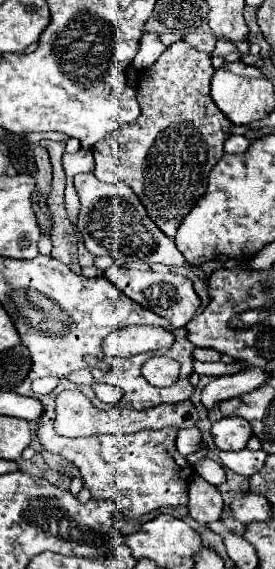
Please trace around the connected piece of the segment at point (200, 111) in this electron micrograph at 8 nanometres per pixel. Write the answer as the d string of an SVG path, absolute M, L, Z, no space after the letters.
M184 41L172 43L156 59L156 63L152 63L152 69L146 69L140 75L136 87L136 99L142 111L140 117L134 123L126 123L116 131L108 133L108 137L100 139L92 149L96 161L94 175L106 183L126 181L132 187L132 191L138 195L142 205L146 207L150 219L170 239L176 237L180 223L206 191L208 173L224 153L224 129L226 129L226 137L230 135L232 123L224 117L224 113L214 105L210 97L212 75L214 75L214 67L210 67L208 53L196 51Z

